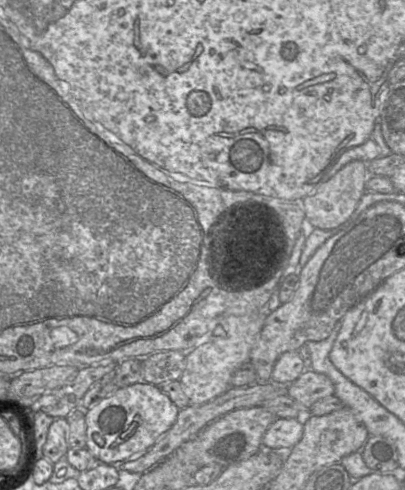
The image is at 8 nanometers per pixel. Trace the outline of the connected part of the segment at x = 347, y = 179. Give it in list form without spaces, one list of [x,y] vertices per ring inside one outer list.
[[[351,161],[301,200],[307,228],[332,230],[346,222],[366,192],[367,163]]]

